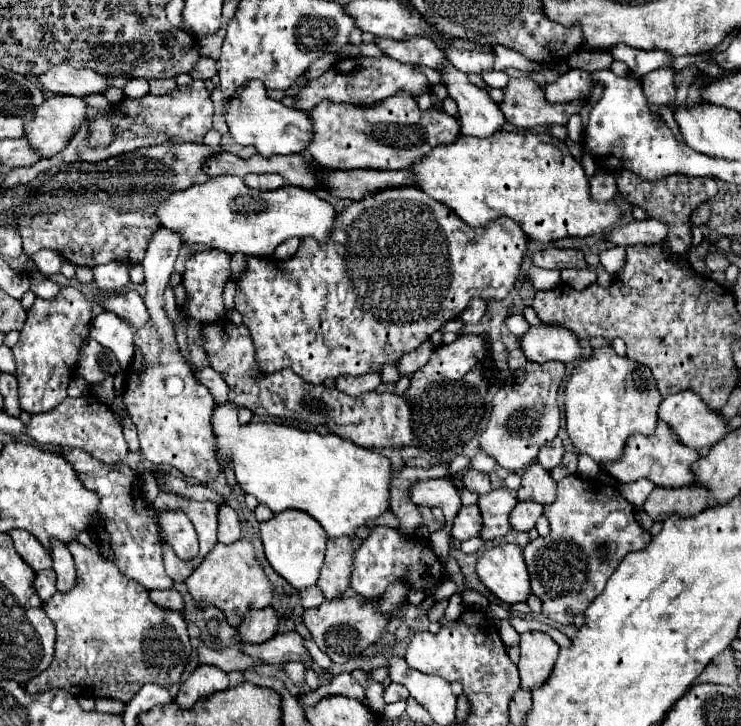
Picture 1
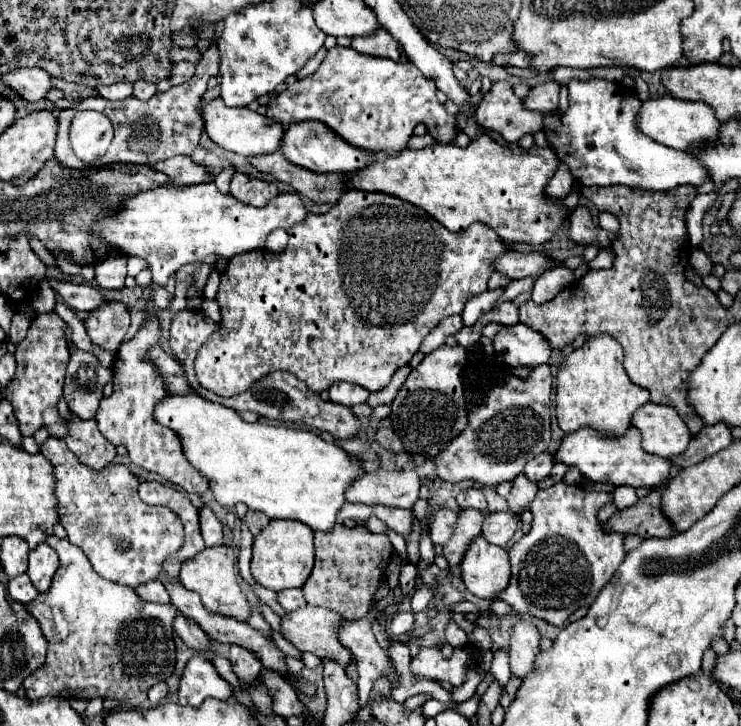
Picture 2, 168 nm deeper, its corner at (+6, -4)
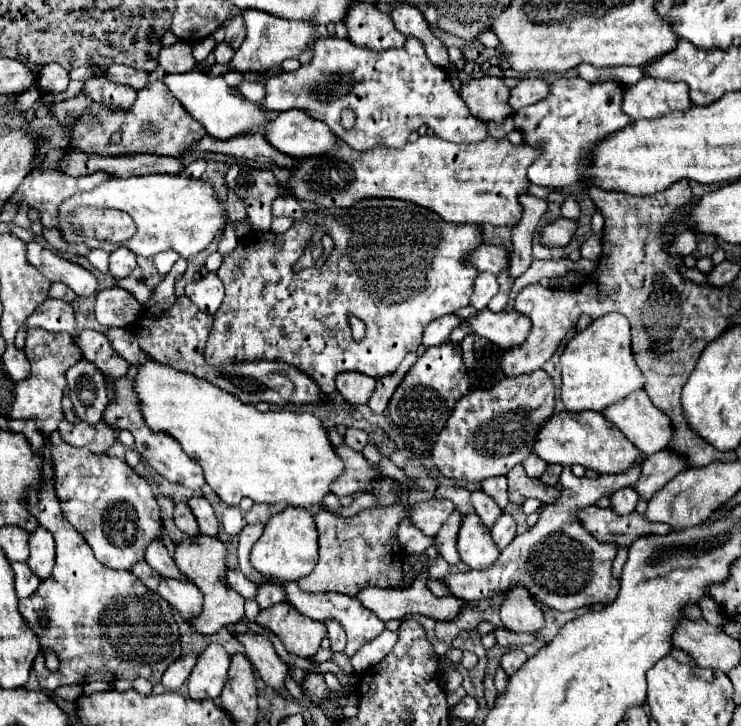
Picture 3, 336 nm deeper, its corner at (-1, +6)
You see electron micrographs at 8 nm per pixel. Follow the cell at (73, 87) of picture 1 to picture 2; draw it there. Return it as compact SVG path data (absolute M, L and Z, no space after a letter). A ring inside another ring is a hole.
M18 68L14 72L2 74L2 80L12 86L28 102L38 102L46 98L46 92L54 88L52 76L40 68Z

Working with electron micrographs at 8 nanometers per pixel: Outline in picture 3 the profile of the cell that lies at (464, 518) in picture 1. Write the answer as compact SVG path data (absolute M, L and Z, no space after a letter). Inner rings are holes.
M431 498L431 500L425 500L425 502L417 502L407 518L409 522L419 528L425 536L435 536L439 532L439 528L443 526L443 522L447 520L447 516L453 512L453 504L449 500L437 500L437 498Z

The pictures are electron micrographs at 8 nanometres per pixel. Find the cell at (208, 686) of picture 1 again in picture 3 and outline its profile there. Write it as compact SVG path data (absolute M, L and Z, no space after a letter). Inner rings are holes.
M209 644L205 652L199 654L197 664L189 676L189 698L193 700L215 700L227 680L227 670L231 656L219 644Z

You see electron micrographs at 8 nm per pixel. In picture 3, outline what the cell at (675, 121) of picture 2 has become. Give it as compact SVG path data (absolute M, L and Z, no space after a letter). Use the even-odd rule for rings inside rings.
M643 76L639 82L625 86L621 108L631 120L659 118L673 110L687 110L691 106L687 90L683 82Z

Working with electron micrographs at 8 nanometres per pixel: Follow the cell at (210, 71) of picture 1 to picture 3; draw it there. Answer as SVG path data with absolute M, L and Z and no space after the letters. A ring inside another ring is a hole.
M177 42L171 46L163 46L159 52L159 66L167 74L183 74L195 68L195 60L191 54L191 44Z

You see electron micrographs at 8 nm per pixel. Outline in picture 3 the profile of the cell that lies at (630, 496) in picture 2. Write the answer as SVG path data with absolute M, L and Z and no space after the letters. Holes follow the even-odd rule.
M625 488L625 490L613 492L613 496L611 496L611 510L627 516L627 514L631 514L635 510L637 502L639 502L637 492L633 488Z

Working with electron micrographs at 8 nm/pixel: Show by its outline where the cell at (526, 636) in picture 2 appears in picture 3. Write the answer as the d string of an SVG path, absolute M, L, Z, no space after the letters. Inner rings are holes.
M513 588L505 594L505 602L501 604L501 622L503 628L513 632L537 632L543 628L543 612L527 594L525 588Z

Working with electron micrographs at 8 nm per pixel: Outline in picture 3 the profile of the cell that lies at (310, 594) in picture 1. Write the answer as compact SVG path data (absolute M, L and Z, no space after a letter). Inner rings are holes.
M263 584L257 588L257 596L255 596L255 602L259 604L261 610L273 606L273 604L279 604L285 600L285 592L281 586L275 586L275 584Z

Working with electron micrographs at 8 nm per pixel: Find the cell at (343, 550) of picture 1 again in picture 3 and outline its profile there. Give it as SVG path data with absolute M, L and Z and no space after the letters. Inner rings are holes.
M377 506L377 508L365 508L353 518L339 518L329 512L319 512L315 516L317 530L319 530L319 560L311 574L297 580L299 588L305 592L339 592L347 596L355 596L359 590L377 586L377 588L401 588L405 582L403 576L403 548L397 540L397 528L399 522L405 518L407 510L403 506Z

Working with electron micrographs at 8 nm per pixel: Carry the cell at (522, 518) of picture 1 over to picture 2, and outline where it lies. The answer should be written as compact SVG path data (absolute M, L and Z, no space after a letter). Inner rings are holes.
M496 512L484 522L484 538L490 544L504 546L516 532L518 518L512 512Z

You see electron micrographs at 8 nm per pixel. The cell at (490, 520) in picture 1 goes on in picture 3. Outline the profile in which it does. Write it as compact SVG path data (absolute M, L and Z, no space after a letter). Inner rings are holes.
M453 512L435 536L435 548L437 548L439 556L443 556L449 564L459 564L459 560L461 560L459 552L457 552L459 526L461 526L461 514Z

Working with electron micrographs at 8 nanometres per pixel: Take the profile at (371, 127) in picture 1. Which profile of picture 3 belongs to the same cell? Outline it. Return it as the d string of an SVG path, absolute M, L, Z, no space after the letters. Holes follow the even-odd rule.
M287 110L277 114L275 120L263 128L263 136L273 148L291 158L319 156L337 142L337 138L323 122L313 120L301 110Z

